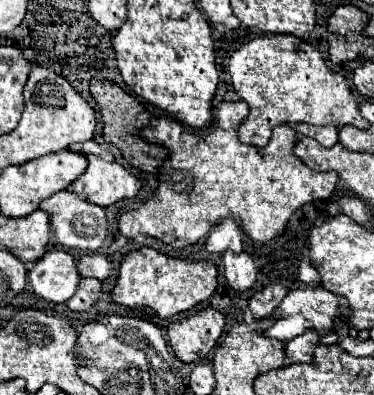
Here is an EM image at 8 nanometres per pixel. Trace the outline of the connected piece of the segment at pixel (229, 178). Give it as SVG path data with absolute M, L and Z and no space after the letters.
M220 102L218 104L218 128L210 134L204 134L202 138L192 134L186 126L172 118L160 118L156 128L146 128L142 134L150 142L158 142L170 150L168 160L164 160L160 168L160 186L158 192L146 200L138 210L124 212L120 218L120 234L134 240L138 234L152 236L162 240L164 244L170 244L174 248L186 248L196 244L196 240L202 240L216 222L222 222L224 218L234 218L244 234L260 244L266 244L274 240L276 236L282 236L288 220L292 214L302 208L308 202L314 200L326 200L336 190L338 174L336 172L316 172L310 170L300 158L294 154L294 146L298 142L296 132L288 124L278 125L273 129L271 140L266 148L256 148L242 144L238 140L238 128L248 116L248 104L246 102Z

